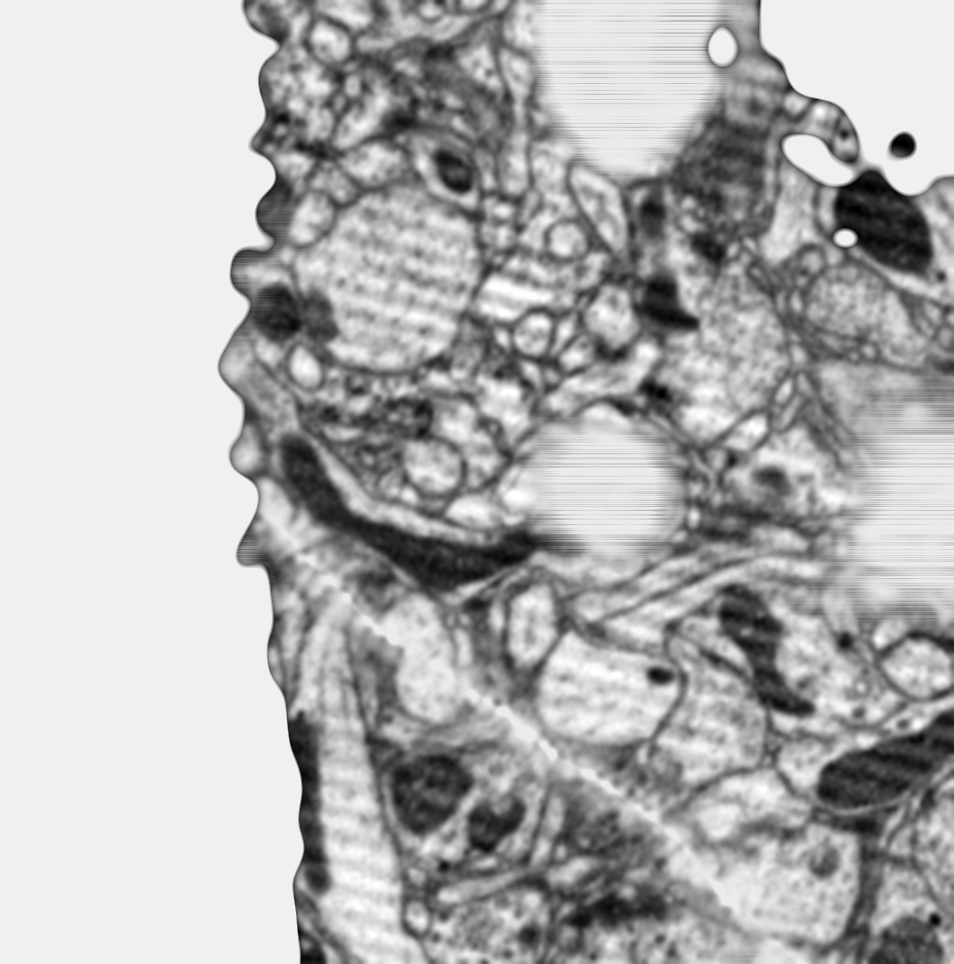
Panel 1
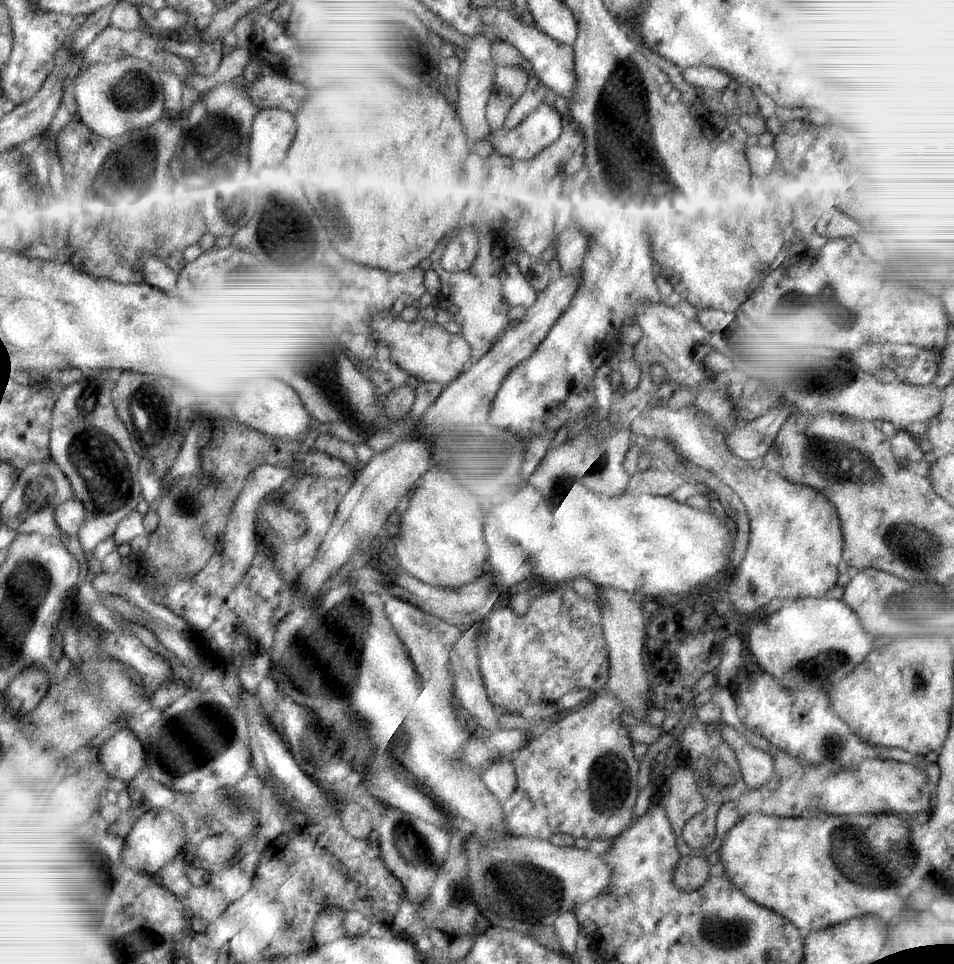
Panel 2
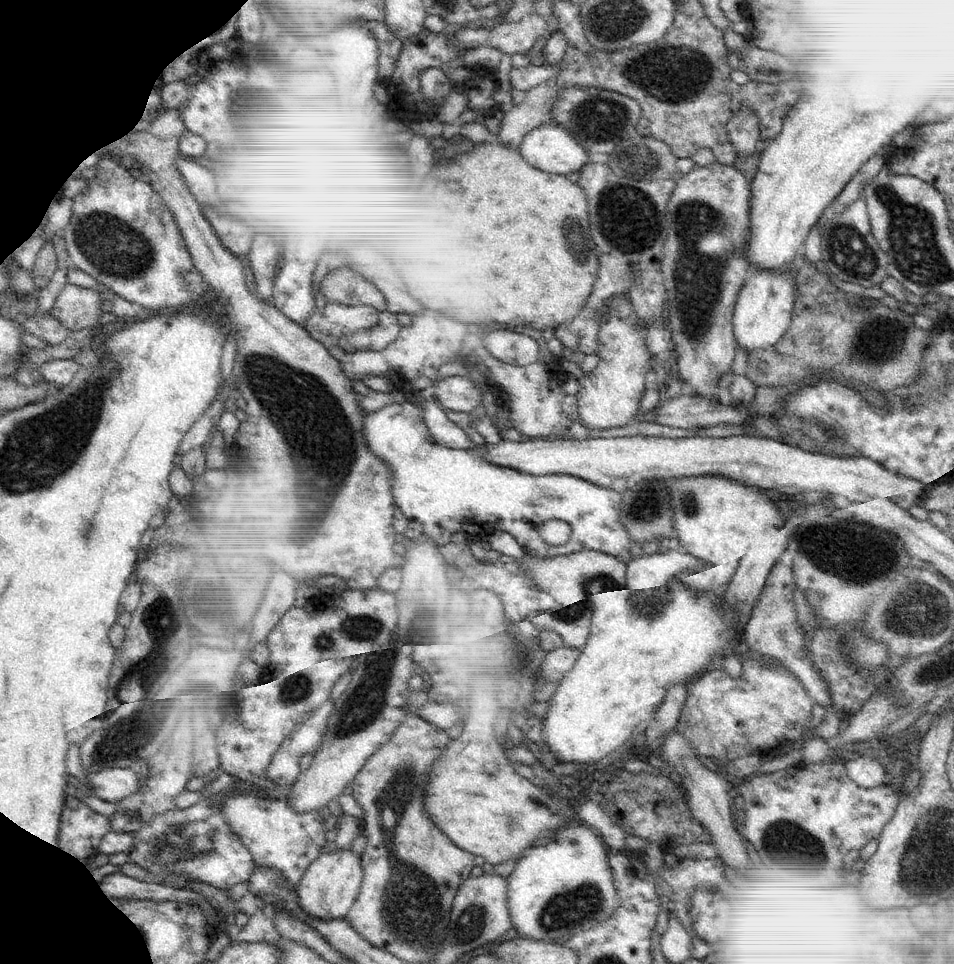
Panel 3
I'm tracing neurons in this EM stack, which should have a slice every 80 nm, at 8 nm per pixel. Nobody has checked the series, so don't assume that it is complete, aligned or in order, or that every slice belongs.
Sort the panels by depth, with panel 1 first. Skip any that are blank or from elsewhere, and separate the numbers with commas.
1, 2, 3

